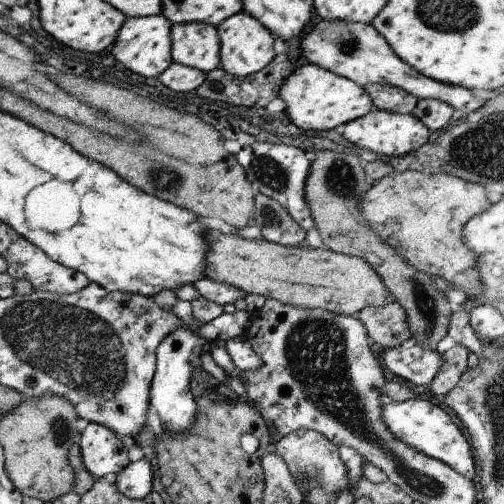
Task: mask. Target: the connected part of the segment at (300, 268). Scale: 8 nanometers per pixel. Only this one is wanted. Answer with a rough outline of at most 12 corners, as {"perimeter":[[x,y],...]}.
{"perimeter":[[207,229],[208,279],[356,316],[374,267],[326,247]]}

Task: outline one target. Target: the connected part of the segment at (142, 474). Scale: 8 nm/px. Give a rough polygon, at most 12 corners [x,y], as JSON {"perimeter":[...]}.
{"perimeter":[[131,462],[113,479],[129,499],[146,499],[152,466]]}

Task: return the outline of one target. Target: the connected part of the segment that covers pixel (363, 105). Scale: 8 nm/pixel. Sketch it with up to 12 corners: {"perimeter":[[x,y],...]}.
{"perimeter":[[310,63],[279,88],[288,124],[330,130],[374,108],[360,84]]}

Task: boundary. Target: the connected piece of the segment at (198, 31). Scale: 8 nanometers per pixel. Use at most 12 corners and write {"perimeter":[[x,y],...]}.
{"perimeter":[[206,23],[173,25],[173,62],[202,72],[221,64]]}

